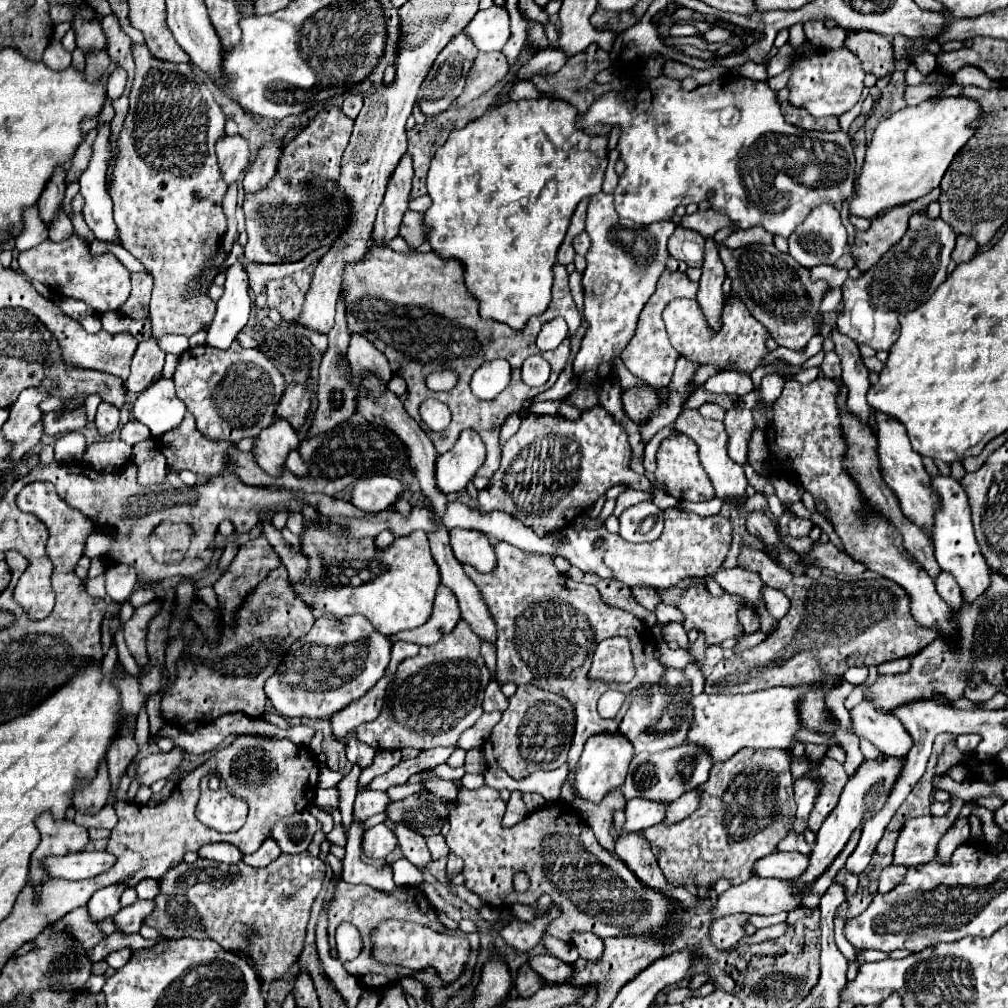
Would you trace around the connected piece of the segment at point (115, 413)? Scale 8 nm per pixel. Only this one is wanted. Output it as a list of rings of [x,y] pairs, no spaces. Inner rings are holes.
[[[101,403],[99,409],[97,409],[95,427],[97,427],[97,433],[101,437],[113,435],[117,431],[117,427],[119,427],[119,409],[109,405],[109,403]]]

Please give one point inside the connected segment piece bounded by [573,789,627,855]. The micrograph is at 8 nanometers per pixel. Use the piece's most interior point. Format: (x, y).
(598, 815)

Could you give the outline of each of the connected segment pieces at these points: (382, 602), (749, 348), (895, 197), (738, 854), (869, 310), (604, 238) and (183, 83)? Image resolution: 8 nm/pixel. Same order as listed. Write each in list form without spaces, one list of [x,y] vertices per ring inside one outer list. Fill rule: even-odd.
[[[309,531],[309,535],[305,535],[303,555],[309,561],[307,573],[299,583],[291,581],[291,587],[299,595],[299,599],[307,603],[311,609],[333,613],[339,617],[355,615],[355,613],[365,615],[371,621],[371,625],[377,627],[377,631],[383,635],[415,629],[421,623],[425,623],[425,619],[429,619],[431,615],[433,595],[441,577],[437,565],[433,563],[425,531],[415,531],[407,539],[395,539],[383,551],[375,549],[373,539],[359,539],[357,543],[351,543],[351,539],[329,539],[329,535],[321,535],[321,531]]]
[[[727,297],[727,303],[723,307],[723,327],[719,333],[709,333],[709,327],[695,299],[673,299],[671,303],[667,303],[663,311],[663,321],[665,321],[665,329],[671,345],[681,355],[697,361],[699,365],[727,367],[727,363],[731,361],[733,363],[731,369],[751,373],[753,369],[759,367],[761,357],[769,353],[765,347],[769,333],[765,331],[765,327],[761,327],[761,323],[753,319],[753,315],[749,315],[747,307],[741,301],[737,301],[737,297]]]
[[[945,97],[945,99],[939,99],[935,103],[931,99],[927,99],[915,107],[905,107],[901,111],[893,113],[891,117],[887,117],[885,121],[881,121],[873,133],[871,143],[867,145],[867,155],[865,155],[861,173],[855,177],[853,195],[847,201],[849,203],[849,215],[873,219],[873,217],[897,207],[897,205],[907,205],[911,201],[925,197],[931,189],[935,189],[941,183],[941,179],[943,179],[949,163],[957,155],[957,151],[975,133],[969,127],[969,123],[975,119],[981,119],[981,117],[983,117],[983,113],[973,99]]]
[[[741,749],[725,763],[713,765],[709,779],[697,787],[699,791],[699,807],[687,819],[677,825],[663,825],[645,829],[645,839],[661,847],[659,867],[669,883],[677,885],[699,885],[709,887],[711,883],[727,877],[733,885],[743,883],[751,877],[751,867],[757,859],[771,855],[777,851],[777,843],[789,833],[793,827],[795,815],[795,799],[793,799],[793,781],[791,781],[791,757],[787,749]]]
[[[917,211],[909,217],[909,229],[903,235],[903,239],[899,243],[895,243],[881,259],[877,265],[873,265],[869,271],[865,271],[863,275],[859,275],[857,279],[847,277],[843,283],[843,303],[845,303],[845,311],[839,315],[837,325],[841,333],[847,333],[847,337],[851,337],[857,343],[865,343],[869,347],[873,347],[875,351],[883,349],[889,351],[891,345],[897,341],[899,337],[899,315],[903,311],[911,311],[915,305],[919,305],[921,301],[925,301],[927,297],[931,297],[937,289],[939,283],[945,281],[947,277],[947,265],[951,261],[951,251],[955,247],[955,239],[957,233],[953,231],[953,227],[943,221],[941,217],[937,219],[929,219],[927,211]]]
[[[599,191],[589,201],[585,231],[591,237],[591,249],[585,255],[587,269],[583,273],[585,319],[589,331],[581,341],[573,367],[581,379],[591,379],[599,385],[611,375],[611,359],[619,355],[619,351],[625,349],[625,343],[633,337],[637,315],[655,291],[657,279],[669,257],[667,241],[675,231],[675,223],[657,221],[641,227],[629,219],[621,219],[613,209],[613,195]]]
[[[131,43],[135,59],[135,79],[129,93],[129,113],[117,139],[117,159],[113,165],[111,199],[115,205],[115,223],[121,231],[123,247],[135,255],[155,279],[151,297],[151,323],[153,335],[163,337],[167,333],[193,335],[213,319],[215,303],[209,295],[201,295],[199,289],[207,279],[217,275],[217,269],[203,273],[197,289],[191,297],[185,297],[187,281],[199,275],[201,267],[213,259],[219,249],[221,237],[227,231],[227,219],[221,209],[221,199],[227,191],[227,183],[221,177],[215,143],[225,135],[225,113],[215,103],[207,79],[189,63],[159,63],[149,55],[149,49],[139,43]]]

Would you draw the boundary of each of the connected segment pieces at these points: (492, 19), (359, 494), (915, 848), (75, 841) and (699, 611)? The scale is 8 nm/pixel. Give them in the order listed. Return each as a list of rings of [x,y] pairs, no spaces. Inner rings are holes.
[[[501,7],[477,11],[467,23],[465,33],[479,51],[501,51],[509,39],[509,13]]]
[[[363,477],[355,483],[349,493],[349,503],[367,513],[379,513],[385,507],[393,505],[393,501],[401,493],[401,481],[395,477]]]
[[[957,795],[951,797],[953,797],[953,805],[943,817],[925,815],[907,821],[895,845],[895,857],[893,857],[895,865],[903,865],[903,867],[921,865],[921,863],[929,863],[937,855],[937,845],[941,837],[955,823],[961,807],[965,805],[961,797]]]
[[[49,811],[35,819],[35,827],[41,833],[41,843],[31,859],[43,859],[45,855],[67,855],[71,851],[81,851],[89,843],[87,829],[75,825],[69,819],[55,819]]]
[[[691,585],[687,589],[681,591],[681,601],[677,605],[677,609],[683,613],[683,627],[685,631],[697,629],[705,635],[705,641],[709,645],[717,645],[729,637],[737,637],[743,633],[743,625],[739,623],[737,611],[741,607],[745,607],[747,601],[739,595],[729,595],[725,593],[723,597],[713,597],[705,585]]]

